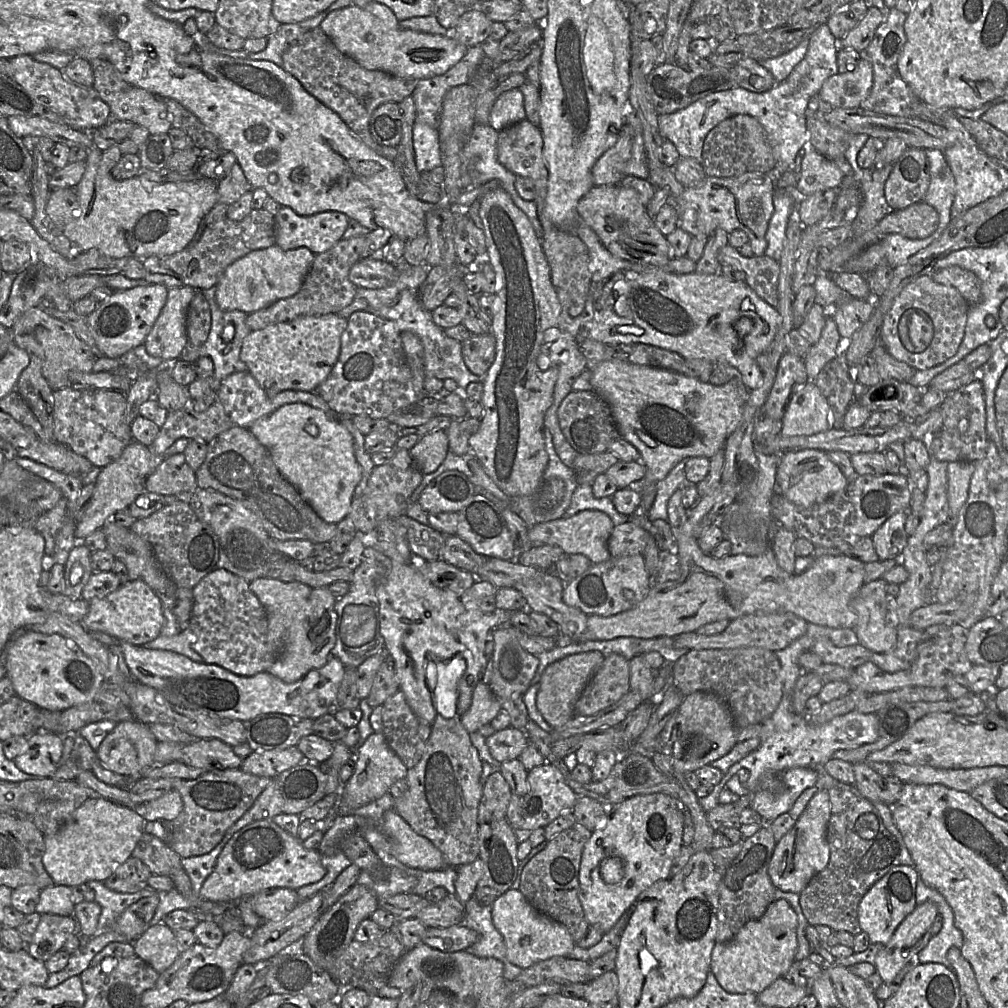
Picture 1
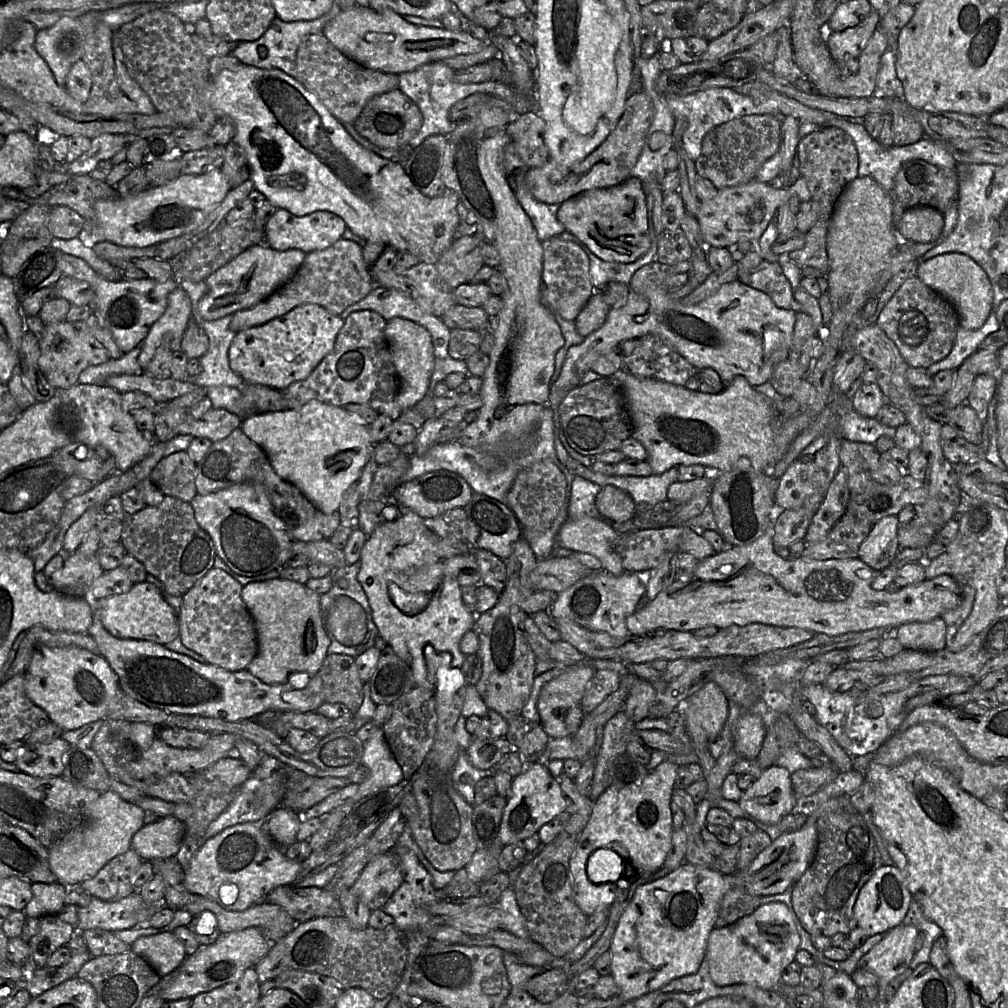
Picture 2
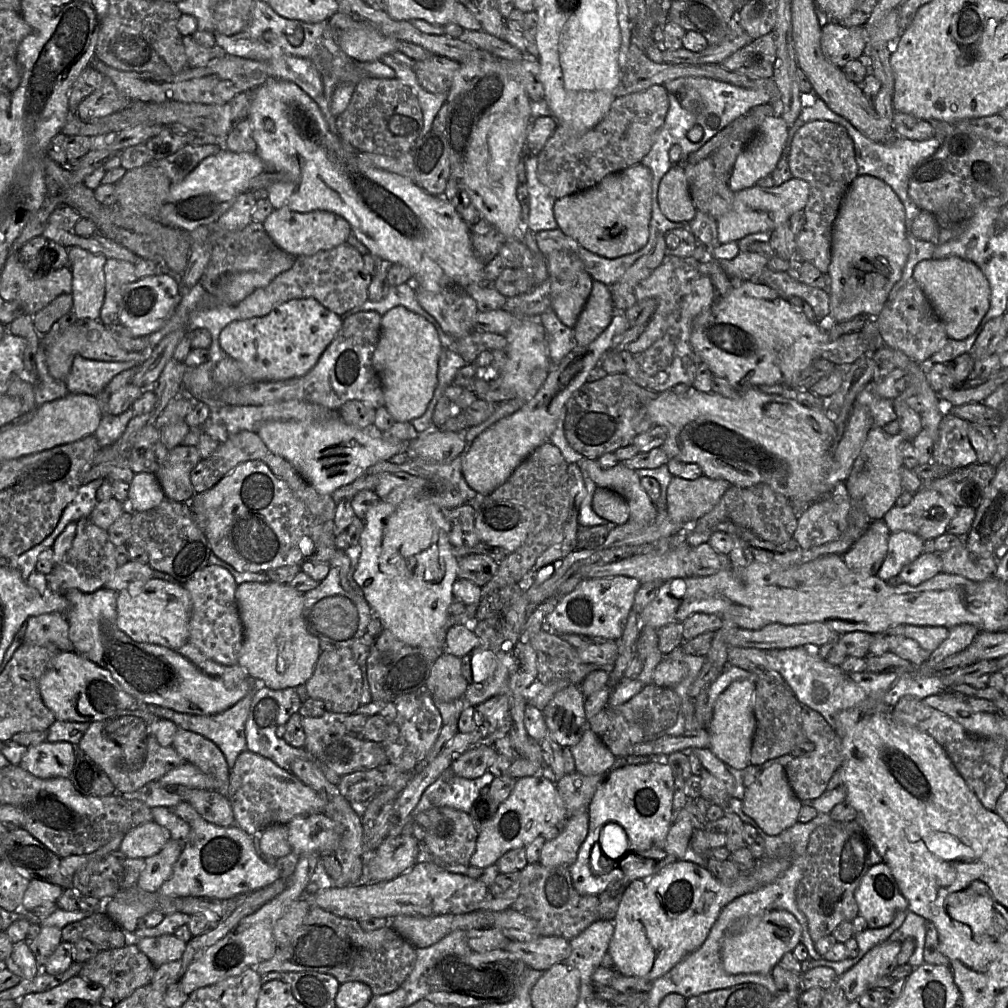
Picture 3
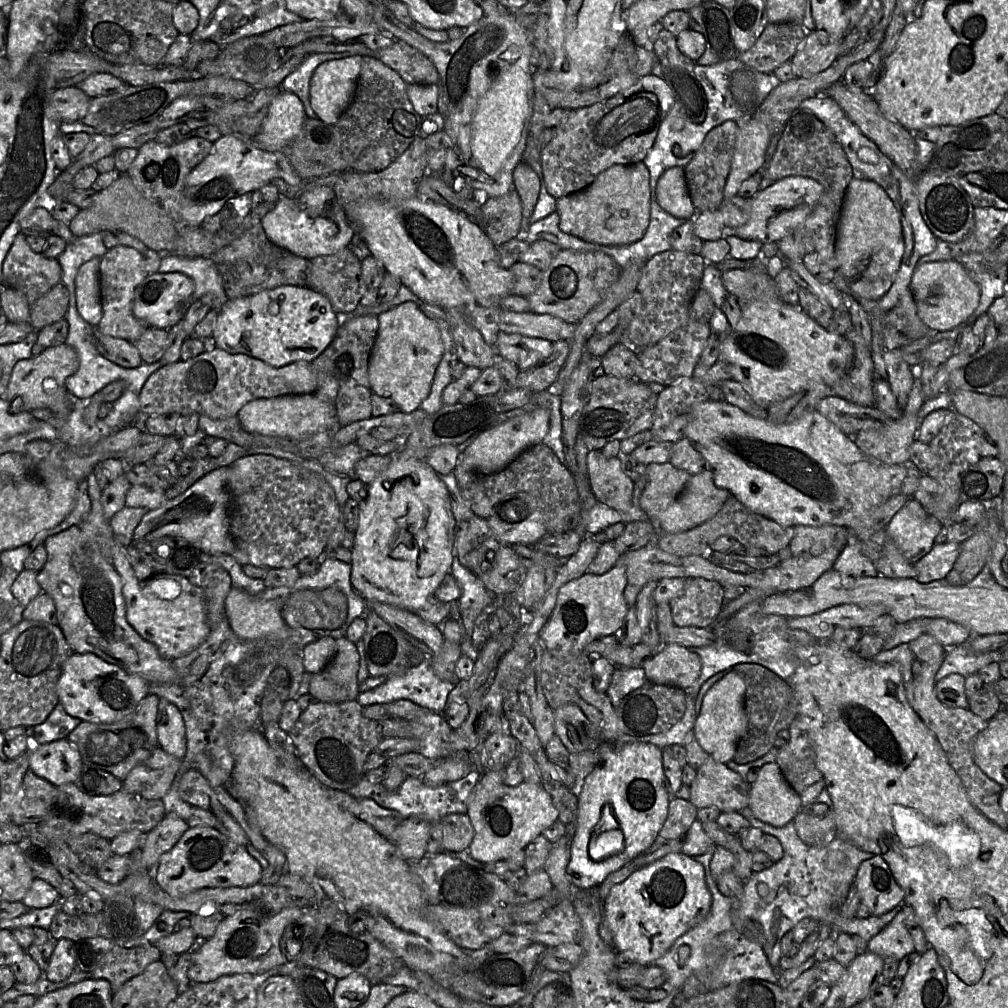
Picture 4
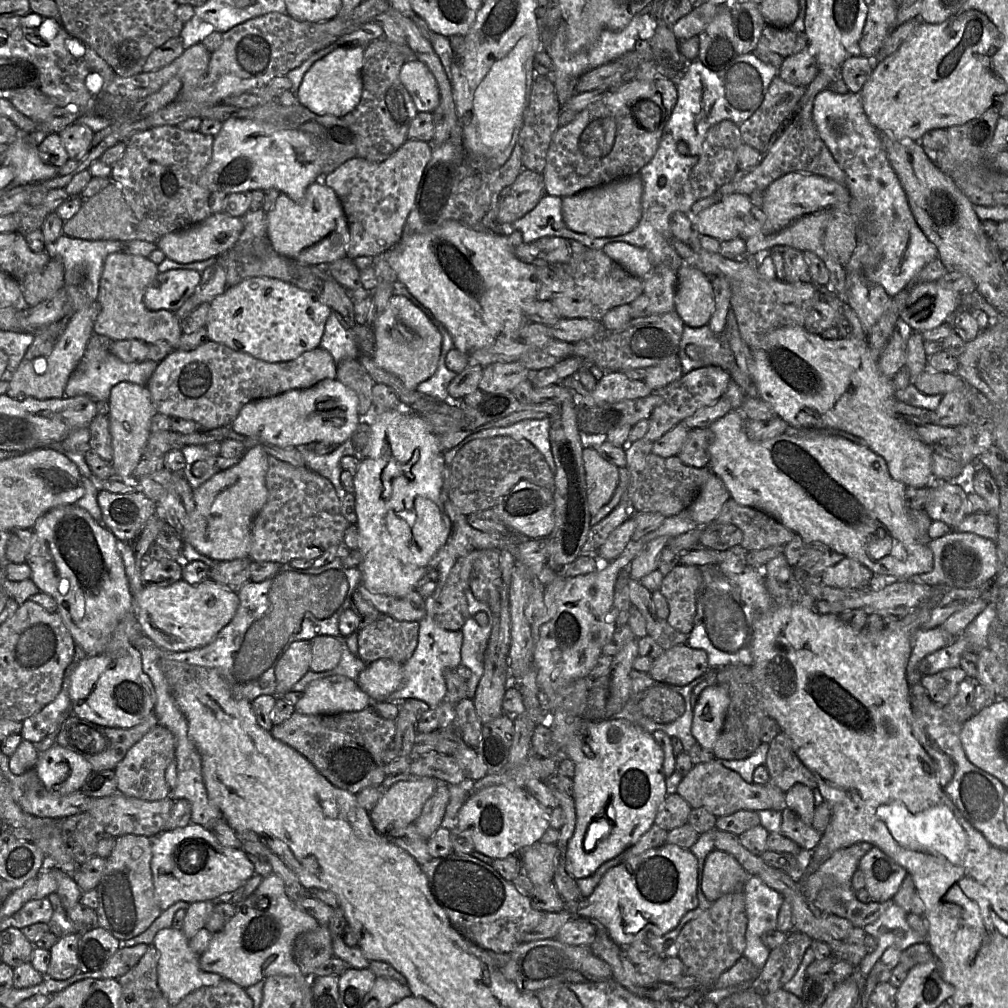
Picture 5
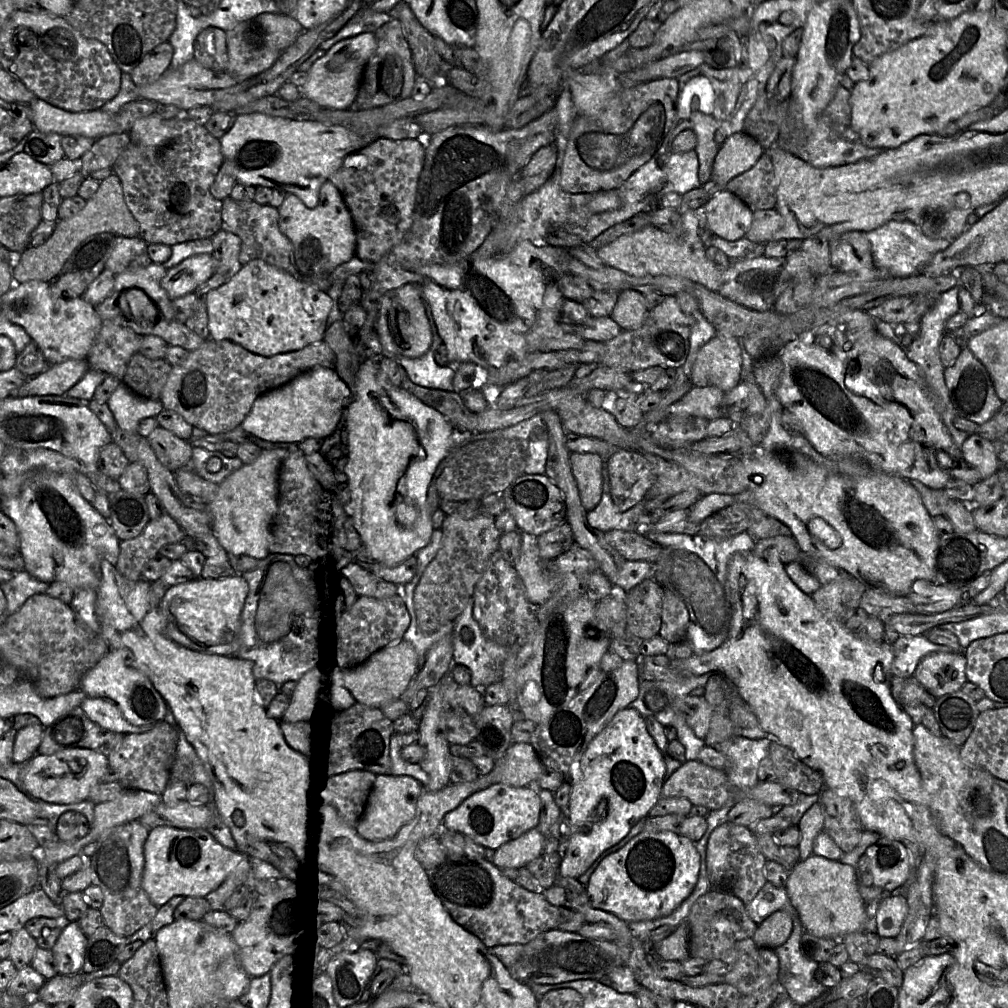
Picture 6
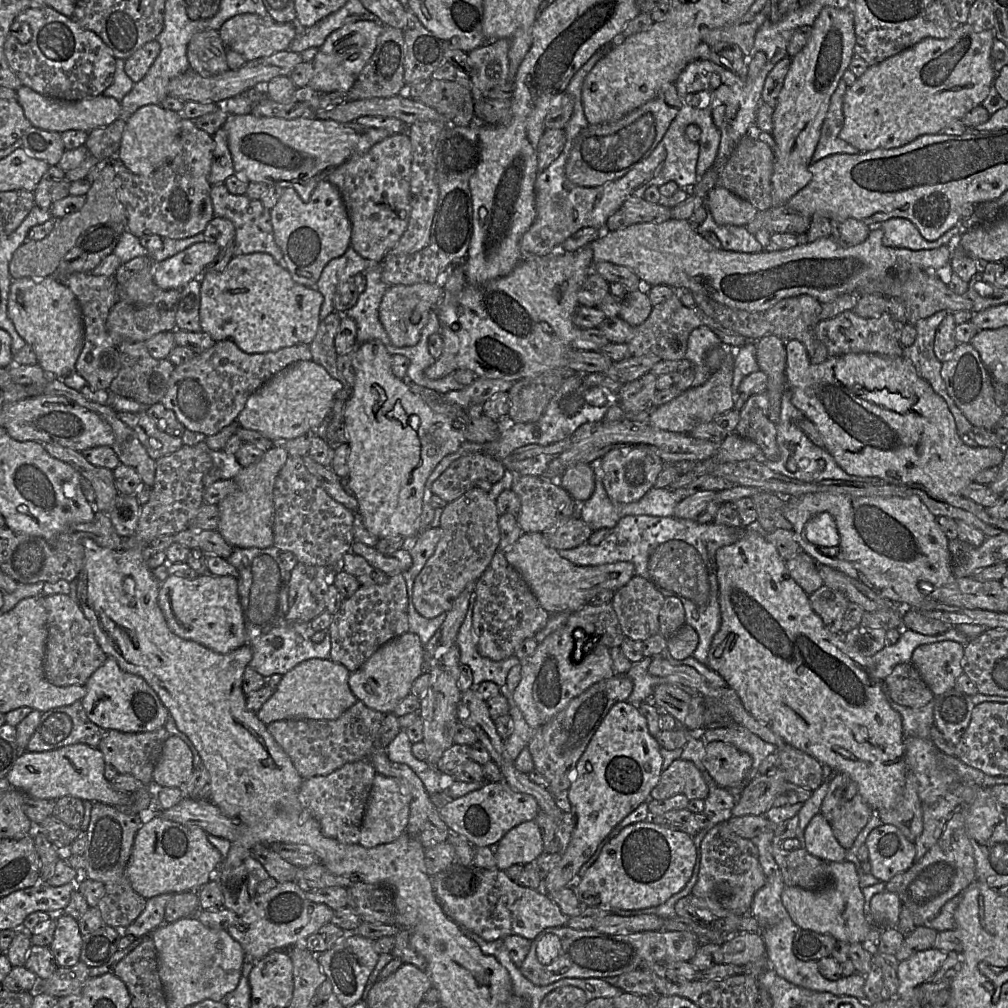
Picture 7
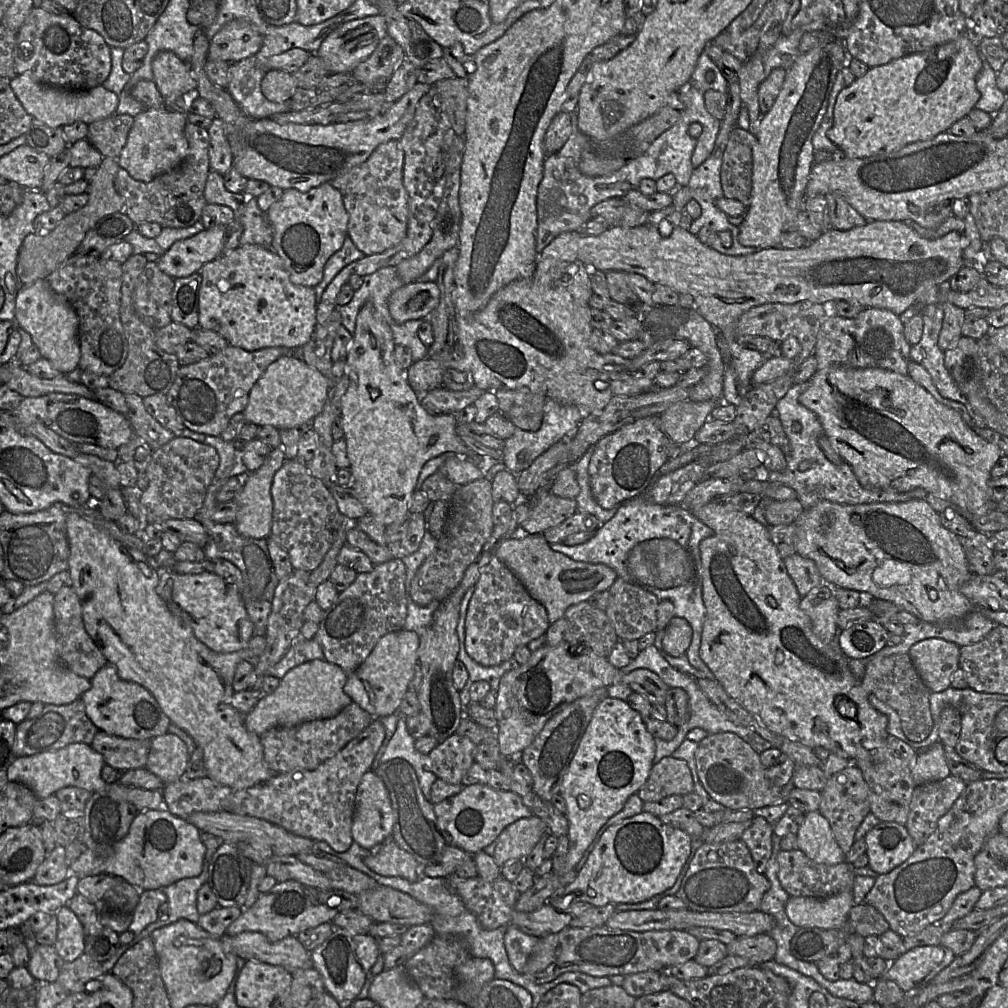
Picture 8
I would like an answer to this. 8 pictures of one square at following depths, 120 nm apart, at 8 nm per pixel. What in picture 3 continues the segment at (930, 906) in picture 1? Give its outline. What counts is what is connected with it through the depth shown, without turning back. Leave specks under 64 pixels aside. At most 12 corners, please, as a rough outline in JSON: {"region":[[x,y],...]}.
{"region":[[886,940],[837,979],[849,1002],[898,967]]}

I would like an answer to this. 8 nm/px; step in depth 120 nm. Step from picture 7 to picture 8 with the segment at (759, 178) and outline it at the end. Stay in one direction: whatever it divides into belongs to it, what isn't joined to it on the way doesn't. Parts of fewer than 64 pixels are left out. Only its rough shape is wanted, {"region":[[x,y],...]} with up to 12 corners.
{"region":[[735,126],[720,170],[724,196],[751,203],[753,134]]}

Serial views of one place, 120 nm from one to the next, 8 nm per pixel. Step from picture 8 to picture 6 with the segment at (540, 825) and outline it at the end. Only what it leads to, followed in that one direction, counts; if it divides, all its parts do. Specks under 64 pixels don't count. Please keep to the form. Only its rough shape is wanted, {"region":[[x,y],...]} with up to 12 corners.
{"region":[[538,828],[500,846],[499,869],[526,866],[543,853]]}

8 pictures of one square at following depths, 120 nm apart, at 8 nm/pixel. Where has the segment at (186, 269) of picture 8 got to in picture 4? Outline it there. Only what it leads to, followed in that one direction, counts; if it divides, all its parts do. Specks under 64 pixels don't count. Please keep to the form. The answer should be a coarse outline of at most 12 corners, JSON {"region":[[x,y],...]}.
{"region":[[153,273],[136,288],[132,311],[168,330],[185,314],[194,281]]}

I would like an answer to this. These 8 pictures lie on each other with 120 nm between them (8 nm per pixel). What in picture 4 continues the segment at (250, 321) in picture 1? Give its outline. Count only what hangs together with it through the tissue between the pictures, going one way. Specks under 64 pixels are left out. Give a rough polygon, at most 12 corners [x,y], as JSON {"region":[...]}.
{"region":[[349,247],[311,259],[306,287],[336,313],[368,290]]}

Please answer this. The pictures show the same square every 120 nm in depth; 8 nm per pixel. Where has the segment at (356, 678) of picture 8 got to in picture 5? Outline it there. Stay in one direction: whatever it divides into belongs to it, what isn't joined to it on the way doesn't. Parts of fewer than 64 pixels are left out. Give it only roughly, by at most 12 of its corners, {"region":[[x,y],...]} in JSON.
{"region":[[367,664],[356,683],[372,702],[403,685],[402,664]]}

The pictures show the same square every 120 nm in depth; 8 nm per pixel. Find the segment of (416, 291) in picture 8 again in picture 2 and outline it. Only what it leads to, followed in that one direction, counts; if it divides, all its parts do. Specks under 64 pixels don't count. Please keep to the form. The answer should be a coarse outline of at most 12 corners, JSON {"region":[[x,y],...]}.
{"region":[[385,326],[402,411],[428,392],[435,358],[423,326]]}

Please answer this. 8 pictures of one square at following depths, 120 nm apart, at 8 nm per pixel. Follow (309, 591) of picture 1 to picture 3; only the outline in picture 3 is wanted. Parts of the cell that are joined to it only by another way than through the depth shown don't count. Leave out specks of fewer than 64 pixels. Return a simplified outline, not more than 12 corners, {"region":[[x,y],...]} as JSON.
{"region":[[245,582],[238,664],[272,689],[305,684],[322,651],[289,583]]}

